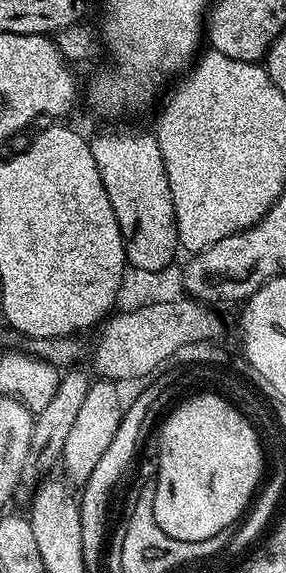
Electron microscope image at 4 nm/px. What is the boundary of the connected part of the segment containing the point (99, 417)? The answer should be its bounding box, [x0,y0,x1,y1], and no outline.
[61,377,125,484]

